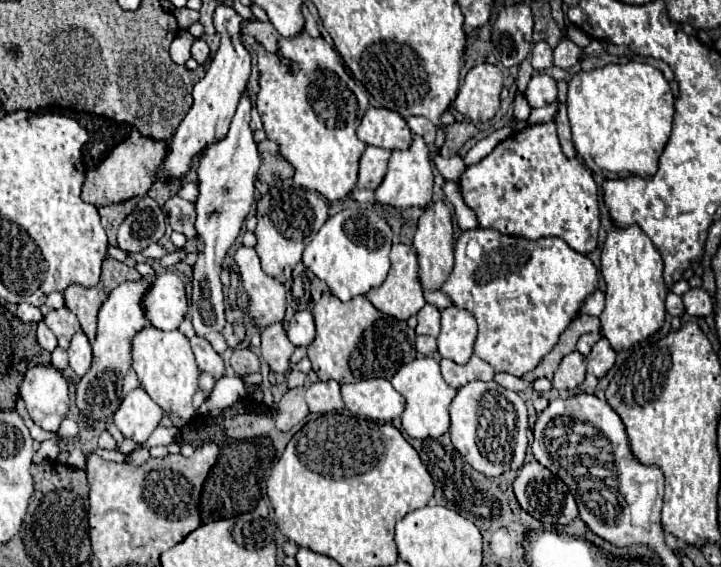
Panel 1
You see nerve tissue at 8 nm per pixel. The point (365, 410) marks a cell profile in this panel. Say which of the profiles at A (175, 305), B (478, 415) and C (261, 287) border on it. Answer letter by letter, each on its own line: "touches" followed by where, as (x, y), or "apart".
A: apart
B: apart
C: apart

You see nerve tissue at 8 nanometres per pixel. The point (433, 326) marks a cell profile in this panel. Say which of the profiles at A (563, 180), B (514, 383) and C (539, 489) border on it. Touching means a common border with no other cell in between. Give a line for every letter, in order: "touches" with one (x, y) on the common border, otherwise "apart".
A: apart
B: apart
C: apart

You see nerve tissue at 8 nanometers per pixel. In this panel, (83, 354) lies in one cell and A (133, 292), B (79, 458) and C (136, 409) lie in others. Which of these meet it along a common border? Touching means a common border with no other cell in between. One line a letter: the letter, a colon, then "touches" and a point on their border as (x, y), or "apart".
A: touches (90, 364)
B: apart
C: apart

